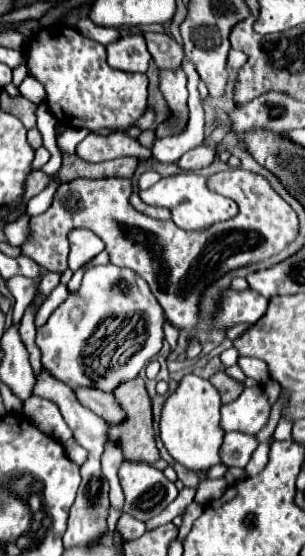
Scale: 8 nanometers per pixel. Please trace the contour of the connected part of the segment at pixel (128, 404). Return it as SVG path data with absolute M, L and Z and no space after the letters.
M143 379L129 381L115 391L115 399L127 413L127 421L111 427L109 439L117 439L123 447L125 459L143 459L143 461L157 461L159 451L155 447L153 437L153 413L151 401L145 391Z

